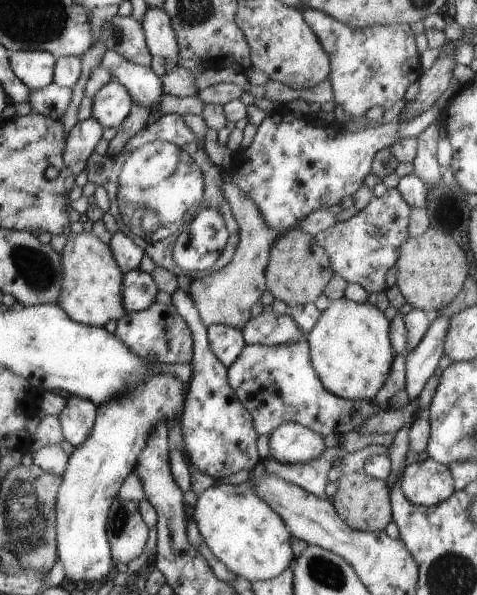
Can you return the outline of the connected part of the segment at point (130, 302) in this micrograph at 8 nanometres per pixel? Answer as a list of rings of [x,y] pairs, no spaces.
[[[139,268],[123,275],[122,303],[126,312],[145,310],[156,301],[159,287],[154,278]]]

